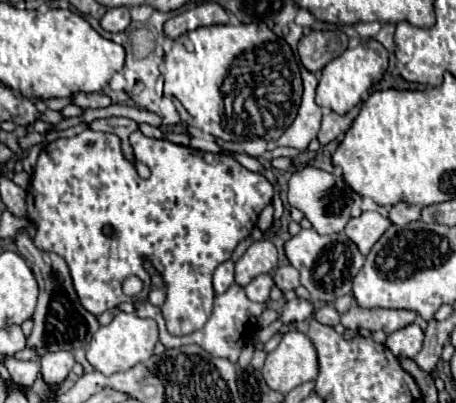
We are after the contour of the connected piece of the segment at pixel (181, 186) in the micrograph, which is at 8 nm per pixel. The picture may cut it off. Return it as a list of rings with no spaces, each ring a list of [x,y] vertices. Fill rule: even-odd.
[[[86,129],[76,137],[56,139],[40,151],[32,173],[32,183],[26,195],[28,219],[38,229],[34,245],[42,251],[50,251],[64,257],[72,275],[76,295],[82,307],[92,315],[100,315],[108,309],[114,309],[122,301],[148,299],[152,279],[150,273],[146,273],[142,267],[142,257],[148,257],[158,269],[158,275],[162,277],[166,289],[162,313],[168,331],[172,335],[188,335],[196,329],[202,329],[212,313],[214,269],[220,263],[228,261],[236,245],[252,233],[260,211],[272,203],[274,187],[266,177],[244,169],[232,155],[212,155],[192,147],[174,145],[170,141],[150,139],[140,131],[130,133],[128,139],[134,151],[134,159],[150,167],[148,179],[138,177],[134,161],[128,161],[124,157],[122,141],[114,133],[98,133]],[[104,225],[112,225],[114,233],[104,235]],[[128,275],[136,275],[144,281],[144,289],[136,297],[126,297],[122,293],[122,281]]]

